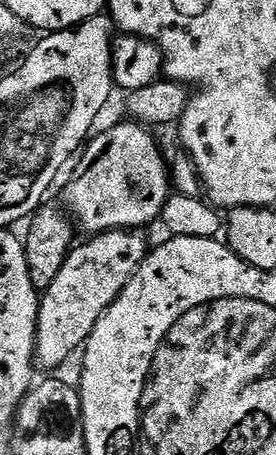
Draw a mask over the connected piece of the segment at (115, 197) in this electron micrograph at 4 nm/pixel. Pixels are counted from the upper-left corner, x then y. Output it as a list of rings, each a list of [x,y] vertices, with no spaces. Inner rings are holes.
[[[125,122],[108,128],[103,135],[95,134],[85,144],[62,191],[61,206],[91,236],[104,231],[146,229],[153,219],[155,222],[161,216],[172,194],[168,159],[154,140],[155,132],[140,123]]]

